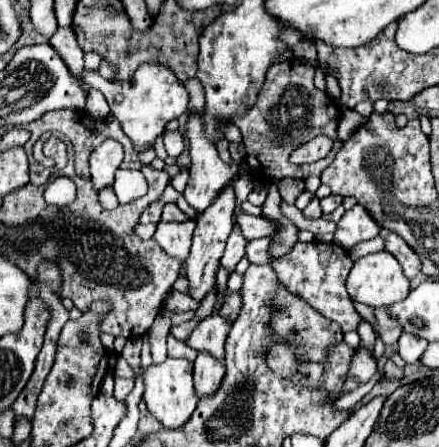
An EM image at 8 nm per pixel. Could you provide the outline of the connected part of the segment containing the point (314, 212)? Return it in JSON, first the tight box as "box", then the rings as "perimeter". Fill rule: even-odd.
{"box":[302,197,323,220],"perimeter":[[[315,197],[303,210],[302,214],[304,217],[316,220],[321,219],[323,212],[321,210],[320,201],[317,197]]]}

